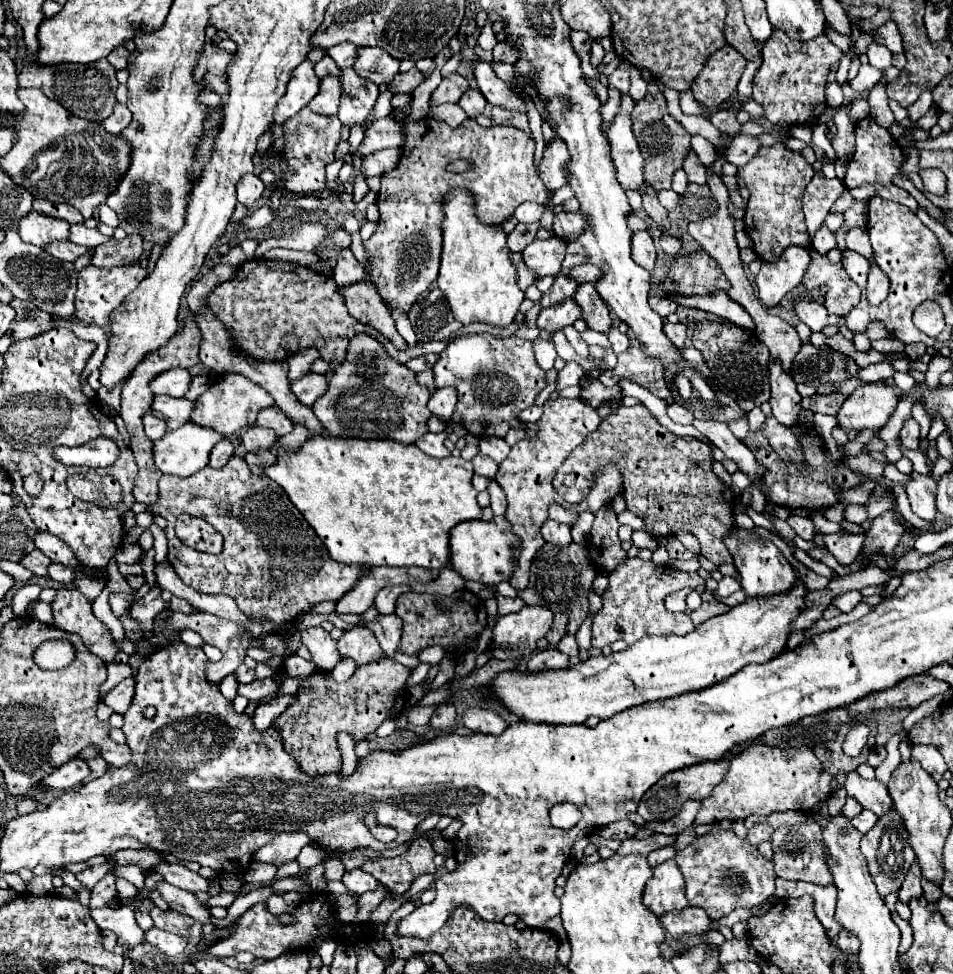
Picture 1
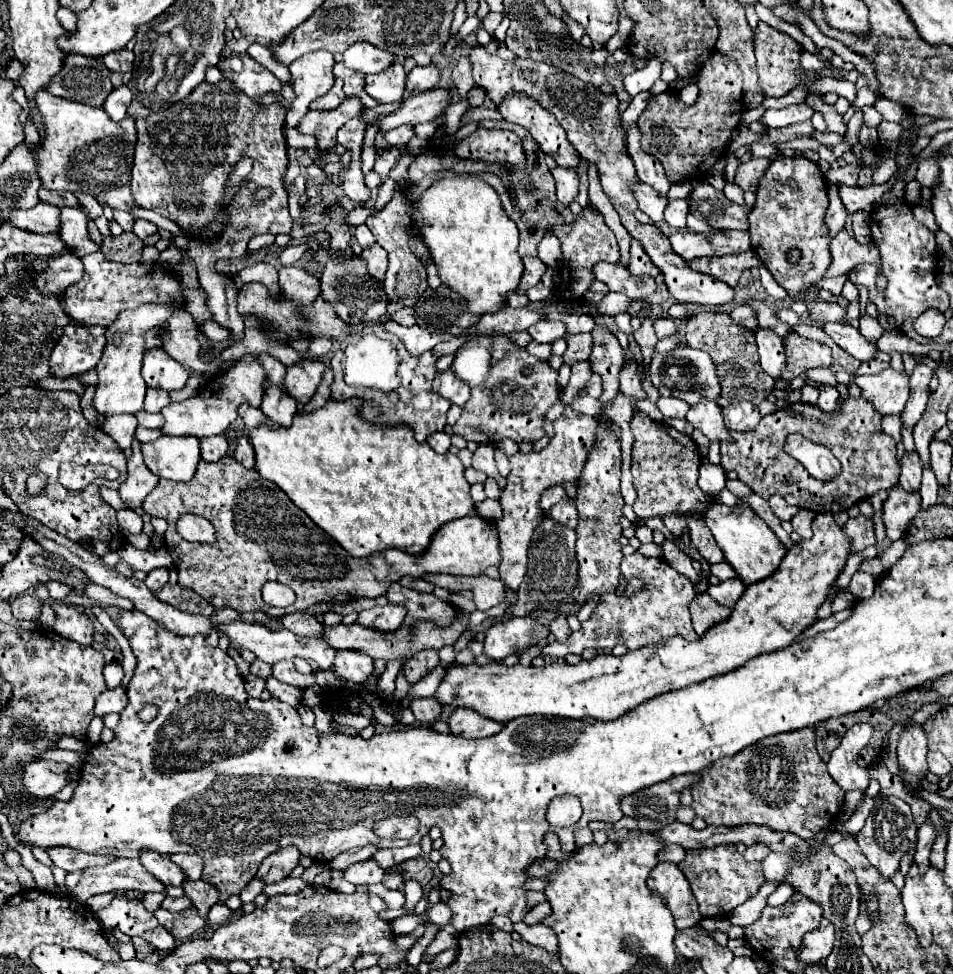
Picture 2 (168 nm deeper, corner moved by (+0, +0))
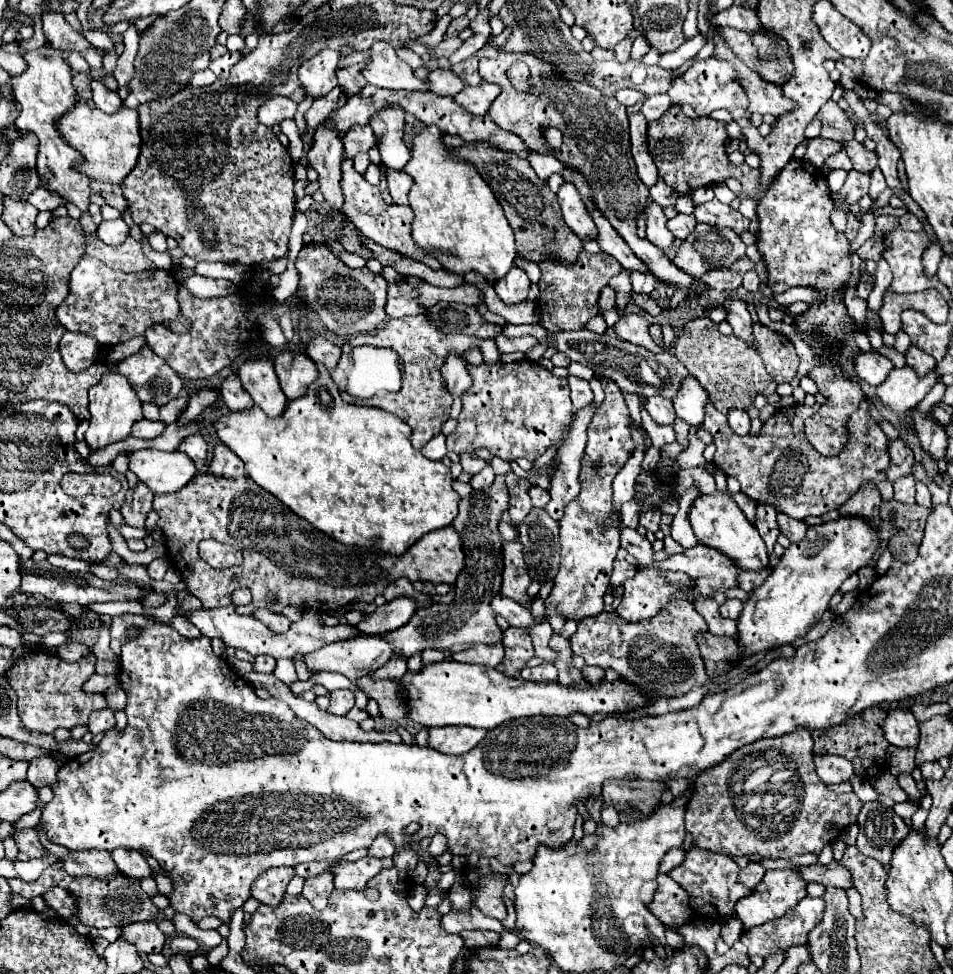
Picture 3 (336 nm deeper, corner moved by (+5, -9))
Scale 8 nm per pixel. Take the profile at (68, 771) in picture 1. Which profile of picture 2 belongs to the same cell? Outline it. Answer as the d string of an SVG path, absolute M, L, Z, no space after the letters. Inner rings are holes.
M30 761L22 767L22 791L28 797L48 799L66 785L68 765L52 761Z

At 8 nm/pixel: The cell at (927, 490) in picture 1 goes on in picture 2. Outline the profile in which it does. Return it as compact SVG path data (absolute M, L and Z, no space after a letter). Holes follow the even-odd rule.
M916 451L912 453L904 453L900 459L900 487L904 487L906 491L916 491L920 487L920 479L922 479L922 463Z

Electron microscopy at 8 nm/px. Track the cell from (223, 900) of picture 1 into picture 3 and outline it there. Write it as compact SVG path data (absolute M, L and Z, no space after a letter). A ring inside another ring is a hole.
M47 868L39 880L35 880L35 896L41 896L47 892L47 886L63 886L71 888L79 898L77 898L77 908L79 908L79 922L93 926L93 928L109 928L109 926L127 926L139 920L153 920L159 916L159 910L151 902L149 896L145 896L139 888L139 882L133 882L129 878L117 876L111 882L101 882L93 878L75 878L67 876L65 870L55 870Z

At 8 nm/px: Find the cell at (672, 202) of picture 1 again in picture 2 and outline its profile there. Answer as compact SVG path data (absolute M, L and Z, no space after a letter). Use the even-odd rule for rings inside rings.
M678 199L678 201L670 201L666 211L664 211L664 217L666 217L666 223L672 225L674 229L684 229L686 227L686 213L688 213L688 205L684 199Z

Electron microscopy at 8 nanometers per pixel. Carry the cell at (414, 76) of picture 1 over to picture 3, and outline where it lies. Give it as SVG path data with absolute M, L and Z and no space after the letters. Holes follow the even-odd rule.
M437 68L437 70L431 70L429 72L429 78L427 78L427 84L431 84L429 92L435 92L439 96L455 96L457 92L463 90L463 82L451 72L451 68Z

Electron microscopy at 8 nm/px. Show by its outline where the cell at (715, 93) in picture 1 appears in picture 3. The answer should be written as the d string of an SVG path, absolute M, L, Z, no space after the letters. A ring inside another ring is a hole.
M671 106L665 110L665 114L659 120L653 120L647 126L647 142L649 142L649 154L659 170L659 176L677 192L677 194L691 194L701 186L711 186L715 182L725 182L729 178L735 178L743 190L739 200L755 198L763 184L759 180L759 170L749 168L747 164L731 166L725 152L727 142L727 128L725 122L713 120L713 118L687 118L679 106Z

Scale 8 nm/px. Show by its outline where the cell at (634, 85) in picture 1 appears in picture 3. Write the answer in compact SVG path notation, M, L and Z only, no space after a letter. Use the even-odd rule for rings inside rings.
M657 94L657 96L651 96L643 102L641 106L641 114L647 118L647 120L657 120L667 108L671 106L671 100L667 94Z

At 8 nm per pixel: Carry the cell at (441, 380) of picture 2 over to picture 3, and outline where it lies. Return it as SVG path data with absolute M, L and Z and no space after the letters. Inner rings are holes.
M457 354L447 356L447 360L445 360L443 368L441 368L441 376L443 376L447 392L451 396L461 398L463 392L467 392L467 388L471 386L471 376L467 372L467 364Z

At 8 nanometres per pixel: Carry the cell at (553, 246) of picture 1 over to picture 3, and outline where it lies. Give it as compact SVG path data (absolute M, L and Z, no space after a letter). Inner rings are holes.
M513 266L511 272L503 280L495 282L495 292L499 294L499 298L505 304L519 304L519 302L527 300L529 286L531 286L531 282L529 282L525 270Z

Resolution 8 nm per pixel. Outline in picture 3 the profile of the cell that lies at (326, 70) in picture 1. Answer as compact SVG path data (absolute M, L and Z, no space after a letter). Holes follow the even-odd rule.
M353 64L349 68L341 68L337 70L337 80L339 80L339 86L345 90L347 98L353 96L355 92L359 92L359 88L365 88L365 78L361 76L361 64Z

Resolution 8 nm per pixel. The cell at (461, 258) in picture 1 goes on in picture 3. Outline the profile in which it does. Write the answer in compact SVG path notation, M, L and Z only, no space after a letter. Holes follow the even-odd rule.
M425 126L413 138L413 156L405 166L415 180L409 192L409 206L415 214L411 236L419 248L441 262L443 270L459 276L477 272L487 282L497 282L507 276L517 256L513 230L485 180L471 164L447 154L441 136L437 126Z

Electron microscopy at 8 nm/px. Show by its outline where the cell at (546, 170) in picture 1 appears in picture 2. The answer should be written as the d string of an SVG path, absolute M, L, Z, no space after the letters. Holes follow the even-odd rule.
M556 167L552 169L552 175L556 179L556 197L558 201L562 201L564 205L570 205L576 195L578 195L578 177L574 171L568 171L564 167Z

